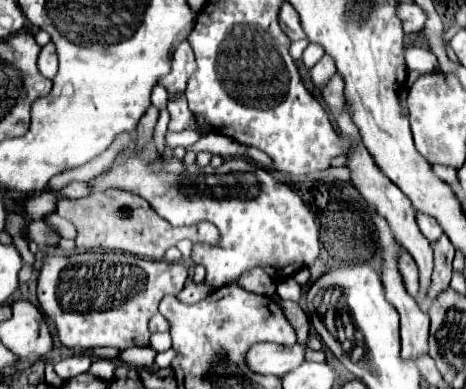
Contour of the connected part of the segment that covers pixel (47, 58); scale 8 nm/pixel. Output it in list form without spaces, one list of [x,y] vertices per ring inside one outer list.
[[[47,43],[41,53],[39,53],[39,71],[47,77],[53,79],[57,75],[57,53],[55,53],[55,45]]]

